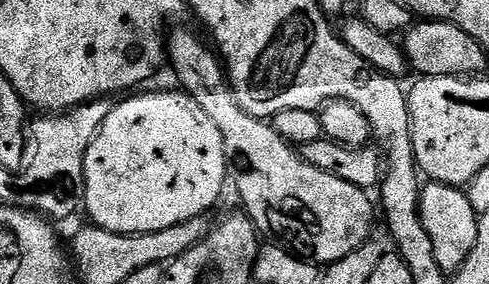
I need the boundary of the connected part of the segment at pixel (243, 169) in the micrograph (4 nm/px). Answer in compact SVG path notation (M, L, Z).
M177 28L168 33L167 36L167 60L171 65L173 64L173 72L177 75L177 80L180 87L188 94L193 96L199 106L203 106L203 110L206 111L211 117L211 122L215 122L215 126L219 126L219 130L223 134L223 142L225 143L225 158L227 161L228 171L231 173L231 184L237 187L237 192L241 195L241 204L243 207L244 215L248 216L257 226L258 233L264 234L265 232L269 236L274 236L274 241L280 242L284 247L288 248L290 252L298 255L303 260L308 260L318 266L328 266L334 264L336 260L342 260L347 258L347 254L351 254L359 246L363 246L366 240L370 239L371 233L369 232L373 228L373 208L375 212L375 204L369 201L370 193L364 188L356 188L351 186L351 182L343 182L339 178L331 178L331 174L323 174L323 170L319 170L315 166L311 166L306 160L299 155L294 148L294 145L287 143L278 132L273 129L272 123L269 120L260 120L255 118L251 114L247 114L247 110L243 110L243 106L239 106L239 102L235 98L232 88L229 87L229 81L227 79L226 69L223 67L222 61L219 59L218 53L214 51L212 47L209 48L196 36L193 32L188 32L185 28Z

